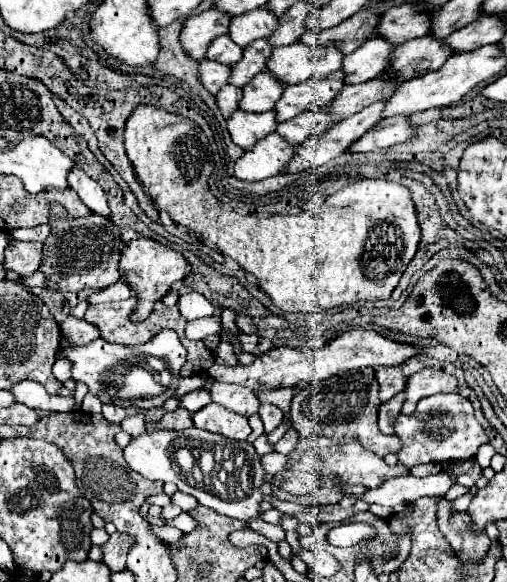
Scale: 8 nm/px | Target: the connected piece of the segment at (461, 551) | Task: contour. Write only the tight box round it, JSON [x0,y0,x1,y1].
[437,498,491,562]

